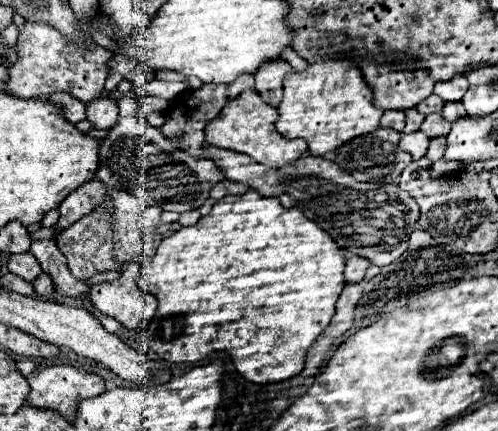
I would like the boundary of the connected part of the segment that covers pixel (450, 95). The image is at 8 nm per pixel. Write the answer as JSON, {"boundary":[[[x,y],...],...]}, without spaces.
{"boundary":[[[461,73],[453,75],[449,81],[435,83],[435,89],[433,89],[433,93],[439,95],[443,101],[461,101],[465,91],[467,91],[467,79]]]}

